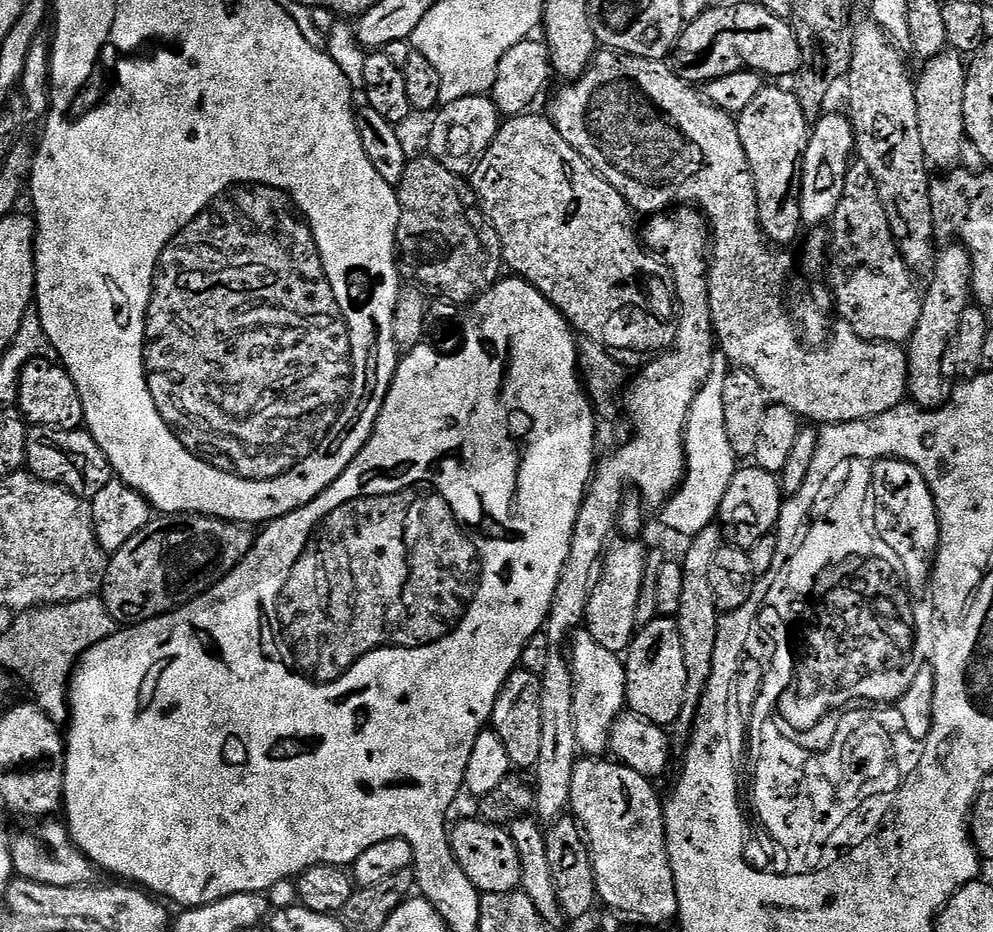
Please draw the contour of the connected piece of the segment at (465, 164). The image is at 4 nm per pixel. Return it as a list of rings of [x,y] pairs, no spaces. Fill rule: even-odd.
[[[491,95],[467,96],[457,100],[448,100],[437,111],[434,118],[434,128],[430,133],[427,155],[442,162],[442,166],[446,166],[446,170],[467,177],[476,171],[477,162],[484,156],[484,151],[492,145],[492,139],[496,137],[501,123],[502,113]]]

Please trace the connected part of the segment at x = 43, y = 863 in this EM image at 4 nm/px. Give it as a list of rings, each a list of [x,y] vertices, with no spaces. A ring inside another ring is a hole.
[[[44,818],[32,836],[11,837],[12,870],[21,880],[42,882],[42,886],[82,886],[97,879],[98,869],[78,845],[72,841],[67,823],[56,818]]]

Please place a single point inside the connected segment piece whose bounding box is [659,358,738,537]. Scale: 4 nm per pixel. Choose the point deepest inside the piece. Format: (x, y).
(712, 462)

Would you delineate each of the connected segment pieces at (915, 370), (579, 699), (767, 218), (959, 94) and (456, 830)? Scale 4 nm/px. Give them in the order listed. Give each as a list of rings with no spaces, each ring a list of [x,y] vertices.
[[[948,242],[944,249],[934,256],[932,281],[928,292],[923,293],[924,305],[922,318],[914,330],[911,340],[907,341],[908,353],[908,396],[917,408],[935,410],[952,399],[954,377],[948,365],[948,351],[952,340],[958,334],[958,322],[962,314],[973,303],[972,295],[972,259],[963,244]]]
[[[586,630],[571,637],[568,646],[569,668],[574,678],[574,734],[578,734],[578,749],[585,757],[600,758],[609,751],[608,739],[612,727],[628,699],[624,660],[606,646],[594,642]]]
[[[765,86],[750,106],[735,117],[742,150],[746,150],[748,171],[758,194],[758,218],[768,239],[774,244],[792,246],[804,224],[800,195],[804,155],[810,135],[810,120],[798,102],[795,91]]]
[[[955,50],[940,52],[926,61],[923,67],[920,76],[918,72],[916,80],[918,131],[922,137],[922,150],[929,165],[933,169],[944,170],[959,161],[966,139],[962,102],[966,102],[966,86],[970,82],[970,72],[966,67],[965,57]]]
[[[483,818],[476,820],[460,820],[451,825],[452,858],[466,870],[466,878],[474,882],[481,894],[506,894],[520,888],[522,878],[522,858],[518,854],[518,846],[514,846],[514,838],[507,827],[489,824]]]

